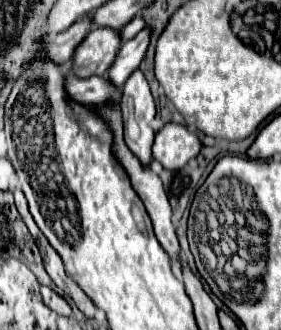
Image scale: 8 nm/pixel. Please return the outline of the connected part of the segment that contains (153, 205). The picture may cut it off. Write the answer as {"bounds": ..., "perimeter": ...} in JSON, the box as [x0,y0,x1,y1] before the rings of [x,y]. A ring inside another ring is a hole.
{"bounds":[98,105,180,263],"perimeter":[[[106,105],[106,109],[98,109],[98,113],[102,115],[102,117],[106,117],[106,121],[110,121],[110,127],[114,129],[114,153],[116,153],[116,157],[118,157],[118,161],[122,161],[122,165],[124,165],[124,169],[128,169],[128,173],[130,173],[130,179],[132,179],[132,185],[134,185],[134,189],[136,189],[136,193],[140,195],[140,199],[144,201],[144,205],[146,205],[146,211],[148,211],[148,215],[150,215],[150,219],[152,219],[152,225],[154,225],[154,233],[156,233],[156,237],[158,237],[158,241],[160,241],[160,245],[162,245],[162,249],[168,253],[168,257],[170,257],[170,261],[172,263],[178,263],[180,261],[180,243],[178,243],[178,237],[176,237],[176,233],[174,233],[174,225],[172,225],[172,221],[170,221],[170,203],[168,203],[168,197],[166,197],[166,193],[164,193],[164,187],[162,187],[162,181],[160,181],[160,177],[156,175],[156,173],[152,173],[152,169],[142,169],[142,165],[138,165],[138,159],[126,149],[126,145],[122,145],[122,117],[118,117],[118,105]]]}

